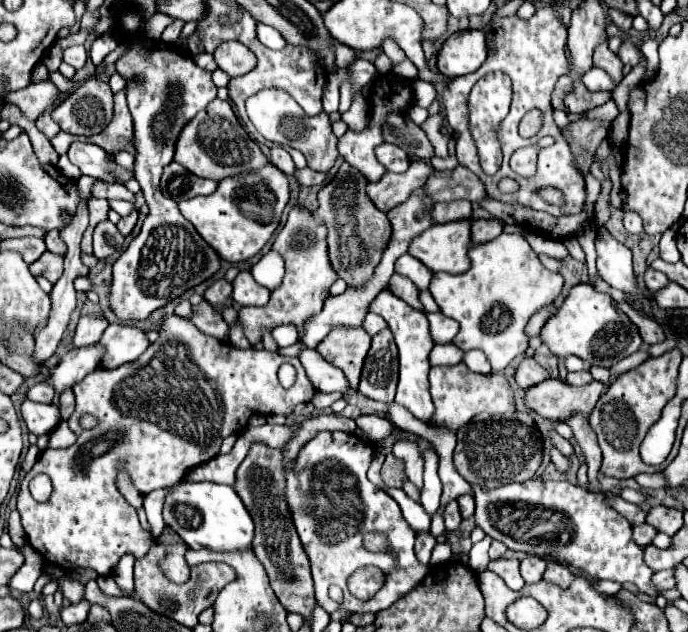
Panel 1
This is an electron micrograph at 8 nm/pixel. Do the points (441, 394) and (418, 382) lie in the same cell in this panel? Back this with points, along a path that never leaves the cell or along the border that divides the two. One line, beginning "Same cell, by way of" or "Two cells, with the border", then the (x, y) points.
Two cells, with the border (431, 367), (429, 371), (428, 380), (432, 402), (435, 406), (435, 412), (433, 413), (433, 420), (431, 425)

